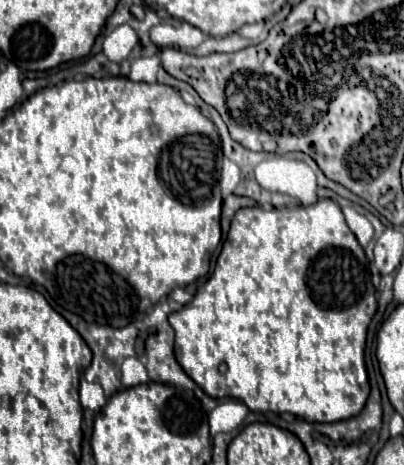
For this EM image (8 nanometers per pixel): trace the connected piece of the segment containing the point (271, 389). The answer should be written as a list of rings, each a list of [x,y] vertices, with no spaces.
[[[320,198],[318,202],[310,206],[296,206],[296,208],[284,208],[284,210],[262,210],[260,206],[254,208],[240,208],[230,224],[228,238],[222,246],[222,252],[218,256],[214,274],[210,280],[196,292],[194,300],[186,304],[182,310],[170,314],[170,324],[176,332],[176,344],[174,354],[184,372],[212,398],[236,398],[242,400],[250,410],[254,412],[266,412],[272,408],[272,412],[282,414],[294,414],[304,418],[306,422],[338,422],[356,416],[367,401],[370,393],[370,384],[364,364],[364,344],[366,344],[366,328],[376,312],[376,290],[372,284],[370,266],[366,260],[366,254],[362,246],[358,244],[356,236],[348,228],[344,214],[340,206],[330,198]]]

